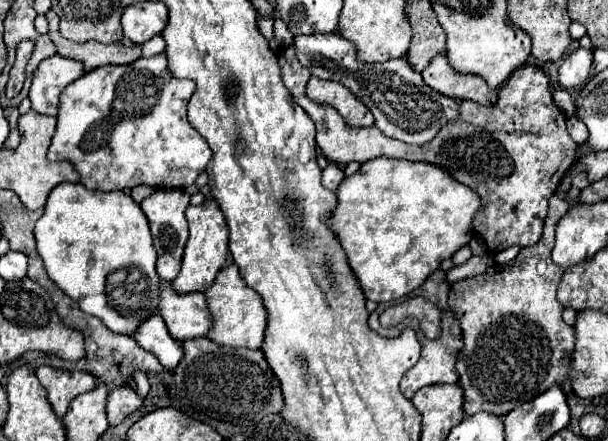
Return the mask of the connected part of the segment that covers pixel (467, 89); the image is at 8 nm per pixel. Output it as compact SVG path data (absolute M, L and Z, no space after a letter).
M441 53L437 55L421 73L425 83L433 87L435 91L453 97L453 99L471 99L481 105L495 105L497 101L497 91L491 89L483 77L479 75L461 75L457 73L449 61L447 55Z

